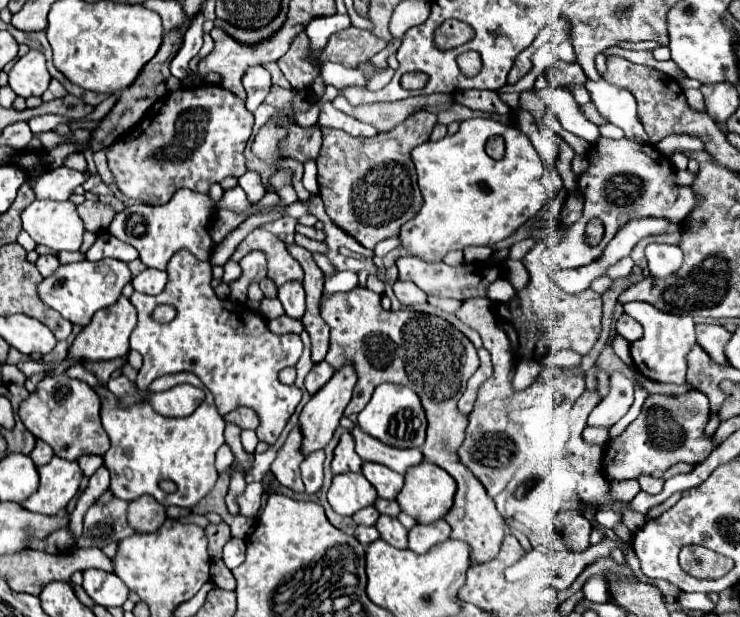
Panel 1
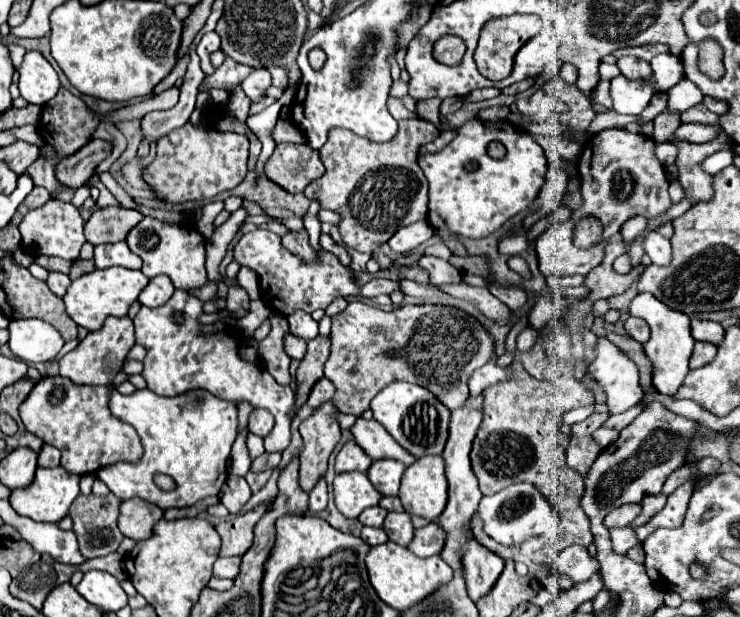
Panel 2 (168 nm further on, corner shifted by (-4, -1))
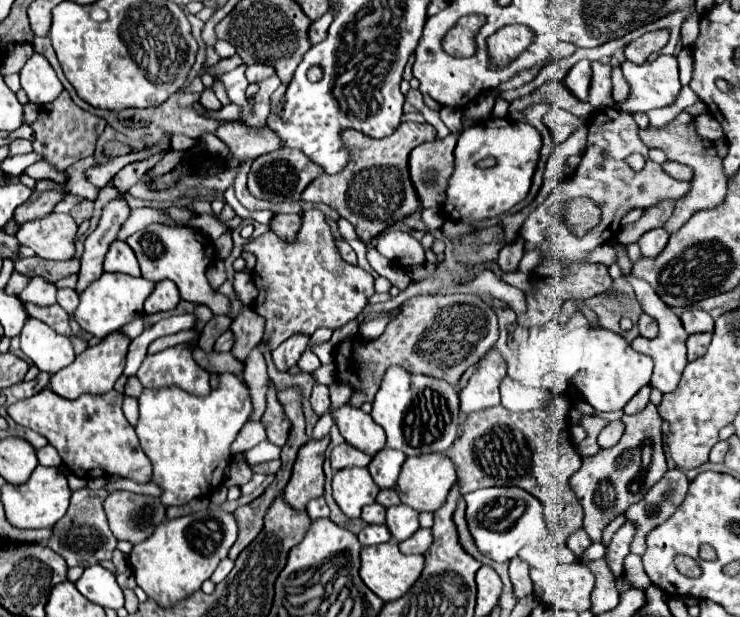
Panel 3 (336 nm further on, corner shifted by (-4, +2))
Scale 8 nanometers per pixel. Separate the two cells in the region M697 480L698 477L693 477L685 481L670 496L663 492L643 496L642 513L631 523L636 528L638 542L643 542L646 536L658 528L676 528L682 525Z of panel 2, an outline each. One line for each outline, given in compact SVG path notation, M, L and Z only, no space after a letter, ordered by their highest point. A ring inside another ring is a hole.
M693 477L677 487L670 496L667 496L667 503L663 509L647 520L646 523L636 528L638 542L643 542L646 536L651 535L658 528L676 528L682 525L690 497L695 491L693 486L697 480L698 477Z
M663 492L657 493L656 495L646 495L643 496L642 499L642 513L634 519L632 526L635 528L638 528L639 525L643 525L643 523L646 523L647 520L651 519L656 515L656 513L659 513L660 510L663 509L663 507L667 503L667 495L664 495Z

